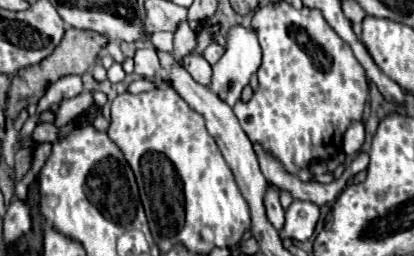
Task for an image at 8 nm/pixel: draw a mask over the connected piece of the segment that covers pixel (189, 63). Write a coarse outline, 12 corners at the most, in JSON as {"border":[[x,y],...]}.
{"border":[[186,55],[184,69],[200,85],[210,85],[212,67],[202,55]]}

